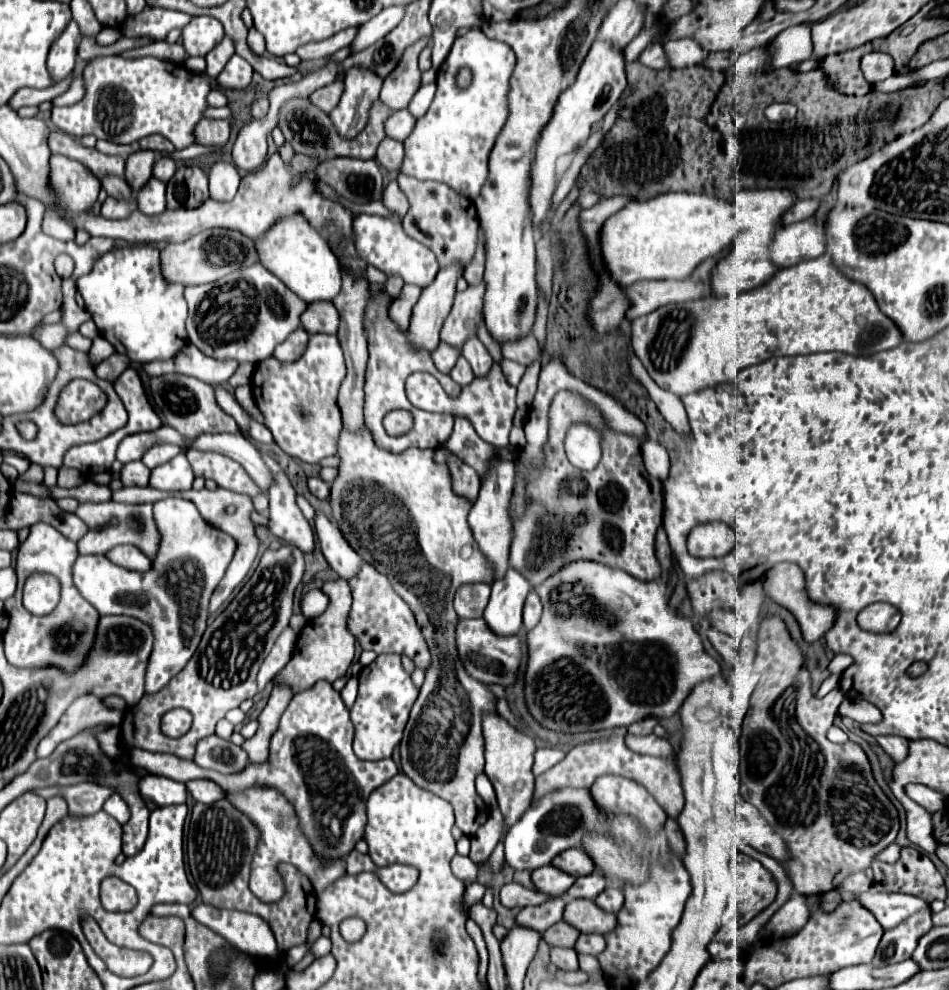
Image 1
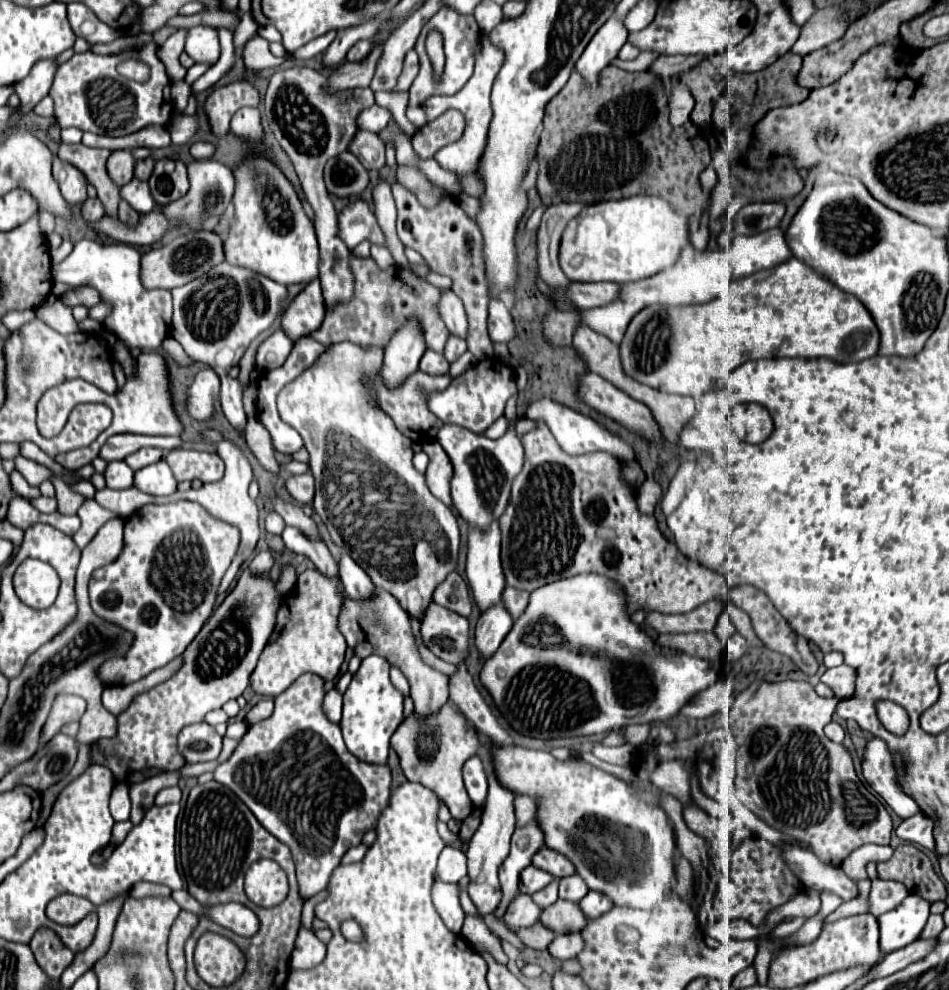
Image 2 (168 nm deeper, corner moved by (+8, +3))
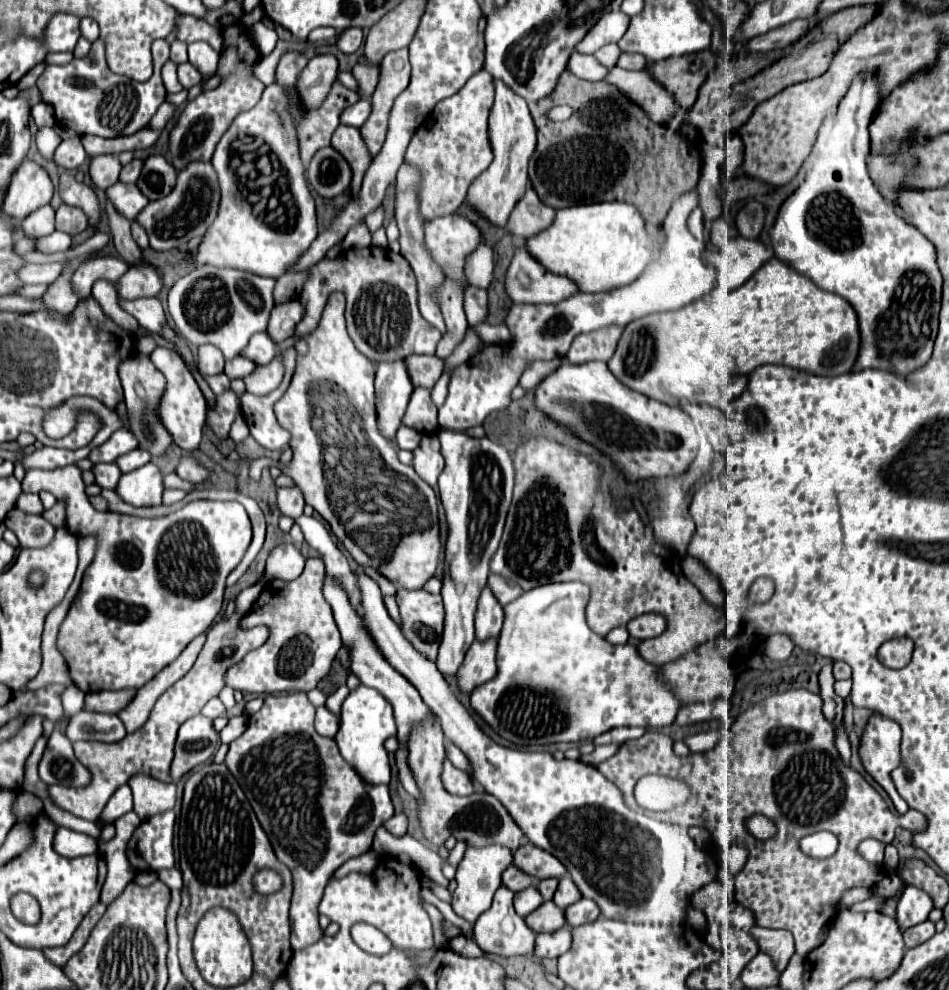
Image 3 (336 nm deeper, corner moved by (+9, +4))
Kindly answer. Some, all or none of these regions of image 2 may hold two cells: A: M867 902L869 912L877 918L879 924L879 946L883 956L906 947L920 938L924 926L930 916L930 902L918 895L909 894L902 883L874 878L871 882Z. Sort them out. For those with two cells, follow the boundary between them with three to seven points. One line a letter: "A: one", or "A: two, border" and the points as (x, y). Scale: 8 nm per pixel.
A: two, border (908, 893), (894, 908), (876, 917)

